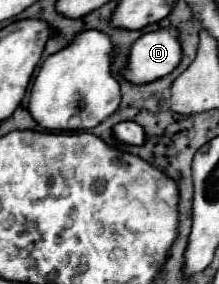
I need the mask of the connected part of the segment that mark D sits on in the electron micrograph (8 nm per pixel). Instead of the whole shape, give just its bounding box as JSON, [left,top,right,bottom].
[122,28,182,84]

